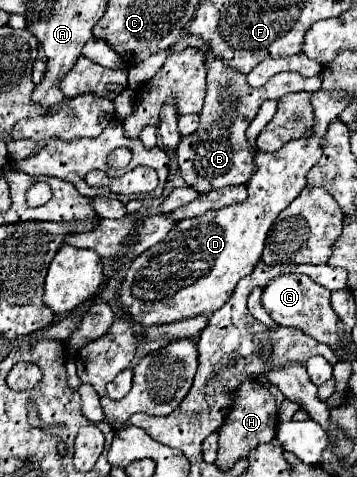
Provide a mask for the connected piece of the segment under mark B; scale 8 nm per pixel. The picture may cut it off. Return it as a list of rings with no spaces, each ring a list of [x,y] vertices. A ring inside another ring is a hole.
[[[183,35],[175,47],[161,51],[157,55],[151,55],[147,61],[141,61],[135,67],[129,67],[127,69],[129,87],[139,89],[141,85],[145,85],[159,71],[159,67],[165,63],[167,55],[181,51],[183,47],[201,49],[207,57],[209,71],[207,71],[207,97],[205,97],[205,105],[201,111],[199,129],[191,137],[187,137],[189,145],[177,145],[177,149],[175,149],[181,175],[183,175],[185,183],[199,193],[209,193],[209,191],[229,187],[229,185],[245,185],[251,179],[251,175],[255,173],[253,157],[257,153],[257,151],[251,151],[251,145],[247,145],[247,127],[249,127],[251,119],[255,119],[261,103],[267,99],[281,99],[283,95],[293,93],[293,91],[311,91],[311,93],[319,91],[321,83],[323,83],[323,75],[301,77],[299,73],[279,73],[279,75],[271,77],[271,81],[267,81],[267,85],[255,89],[247,83],[243,73],[225,65],[225,61],[215,59],[199,37]]]

